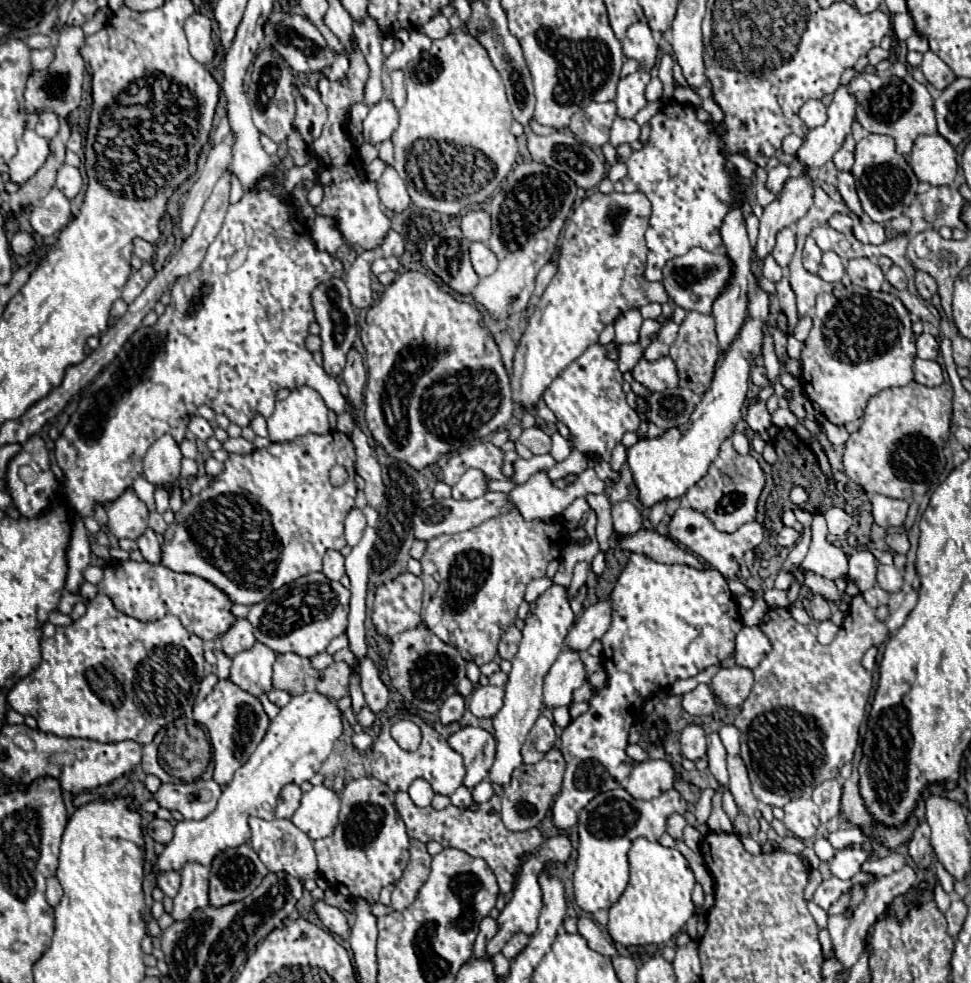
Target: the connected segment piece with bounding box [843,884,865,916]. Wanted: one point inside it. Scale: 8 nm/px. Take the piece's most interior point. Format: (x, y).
(857, 892)

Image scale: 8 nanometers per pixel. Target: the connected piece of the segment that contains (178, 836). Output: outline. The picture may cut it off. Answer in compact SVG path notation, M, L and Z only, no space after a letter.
M303 692L293 696L287 706L281 708L277 718L271 720L265 738L251 754L247 764L243 764L233 780L225 786L217 808L203 820L181 820L175 826L173 840L165 844L165 850L157 854L153 872L181 872L185 864L197 862L211 866L213 858L227 848L237 848L245 844L251 836L247 820L249 816L259 816L265 820L275 818L275 804L281 788L289 782L301 784L311 780L321 768L323 760L331 754L335 740L343 732L343 714L331 698L319 692Z

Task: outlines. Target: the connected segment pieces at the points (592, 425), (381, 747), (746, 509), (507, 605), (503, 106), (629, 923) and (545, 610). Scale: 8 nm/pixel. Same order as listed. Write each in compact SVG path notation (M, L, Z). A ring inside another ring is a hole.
M613 342L609 346L589 346L543 392L543 400L549 410L561 424L571 430L575 448L599 460L611 460L611 450L617 442L621 442L623 434L635 432L641 424L639 414L625 402L625 394L621 390L623 374L619 372L617 362L607 358L607 352L613 346Z
M411 716L411 720L421 728L423 732L423 740L421 740L421 746L415 750L415 752L407 752L407 750L401 750L397 746L397 742L391 738L389 734L389 728L393 724L393 720L387 720L383 726L381 726L381 732L373 744L373 760L371 760L371 774L381 780L383 784L387 784L393 792L397 790L407 790L409 784L415 780L415 778L425 778L431 786L433 786L433 792L435 794L443 794L443 796L451 796L459 786L461 786L461 780L465 776L465 768L463 768L463 760L461 756L457 756L457 752L453 752L447 744L447 740L437 734L429 724L425 724L419 716Z
M727 438L725 444L721 444L719 456L711 464L707 476L701 482L697 482L685 496L689 506L709 516L709 520L713 520L713 524L721 532L733 532L741 524L751 522L757 516L757 502L763 488L765 488L765 472L759 466L759 460L751 454L741 456L733 448L731 438Z
M513 508L467 532L433 538L421 558L425 626L457 648L465 660L473 660L477 666L493 660L501 634L515 624L525 586L545 576L549 562L561 560L569 542L565 530L559 518L529 522Z
M463 30L457 34L447 34L441 40L433 40L431 50L425 52L419 60L409 62L403 74L407 102L399 110L399 128L391 136L395 146L395 160L403 164L407 176L411 178L413 188L409 188L409 194L419 208L435 210L447 216L459 216L461 210L485 202L515 164L517 140L511 134L513 116L505 96L505 86L501 84L501 76L493 68L489 56L485 56L485 48L481 48L481 44L477 44L477 40L473 40ZM459 148L479 150L493 164L475 164L471 160L461 164Z
M637 838L629 850L631 880L621 898L609 908L607 930L623 946L659 946L669 942L691 918L695 904L691 900L695 876L687 858L677 848L665 848L659 842Z
M551 586L547 592L543 592L529 608L529 614L525 618L523 628L523 640L519 644L519 652L511 660L513 668L509 672L509 680L505 684L505 706L499 710L497 716L493 716L493 736L497 742L497 754L495 762L489 770L489 782L497 786L507 786L511 782L511 774L515 768L523 764L521 746L533 728L537 716L541 714L541 680L545 672L549 672L553 660L557 660L559 652L563 650L565 636L573 624L575 616L569 608L569 600L565 596L563 586Z

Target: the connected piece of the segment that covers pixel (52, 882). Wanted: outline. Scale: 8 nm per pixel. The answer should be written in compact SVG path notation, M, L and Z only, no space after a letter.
M55 876L47 880L47 892L45 892L45 896L47 896L47 902L49 902L51 906L57 906L57 904L61 902L63 888L61 888L61 884L59 884L59 880L57 880Z

